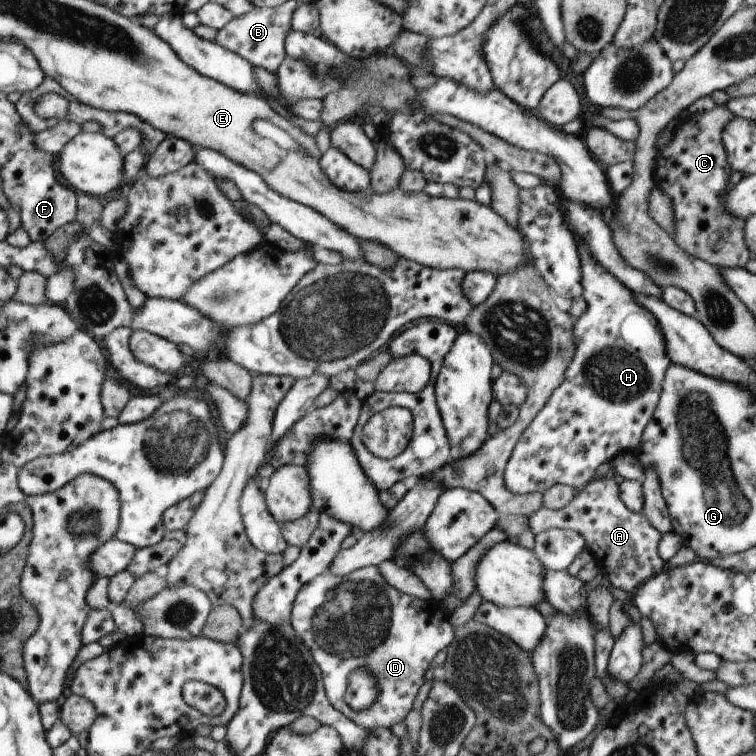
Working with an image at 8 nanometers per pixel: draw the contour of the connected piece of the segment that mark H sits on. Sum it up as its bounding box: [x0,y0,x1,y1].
[504,236,671,494]

